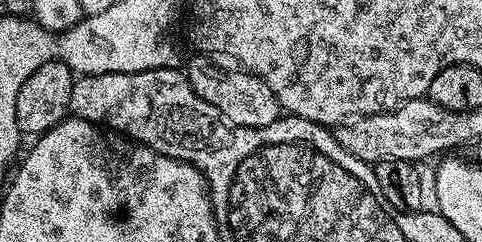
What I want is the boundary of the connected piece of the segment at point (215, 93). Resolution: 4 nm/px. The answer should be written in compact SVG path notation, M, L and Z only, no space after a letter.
M194 54L194 57L185 65L184 71L192 90L204 98L216 110L220 110L223 120L239 128L263 128L272 126L280 118L280 109L276 94L258 76L245 70L233 70L234 72L225 72L222 68L217 68L215 61L206 54Z

